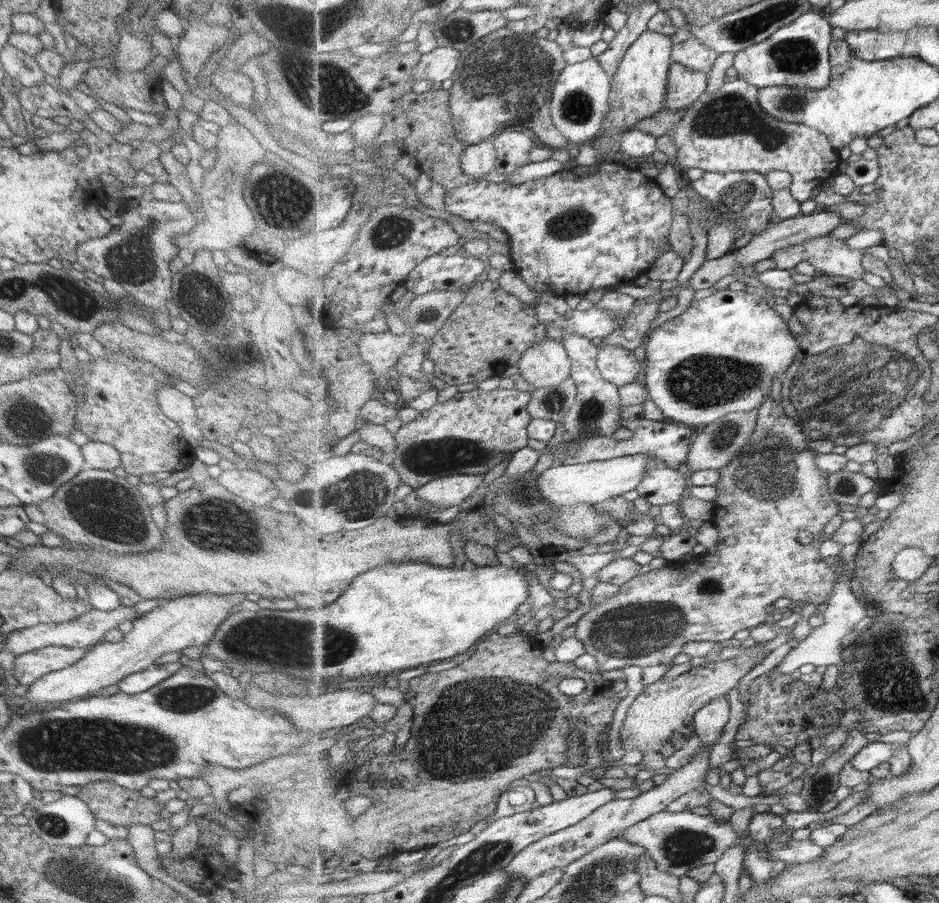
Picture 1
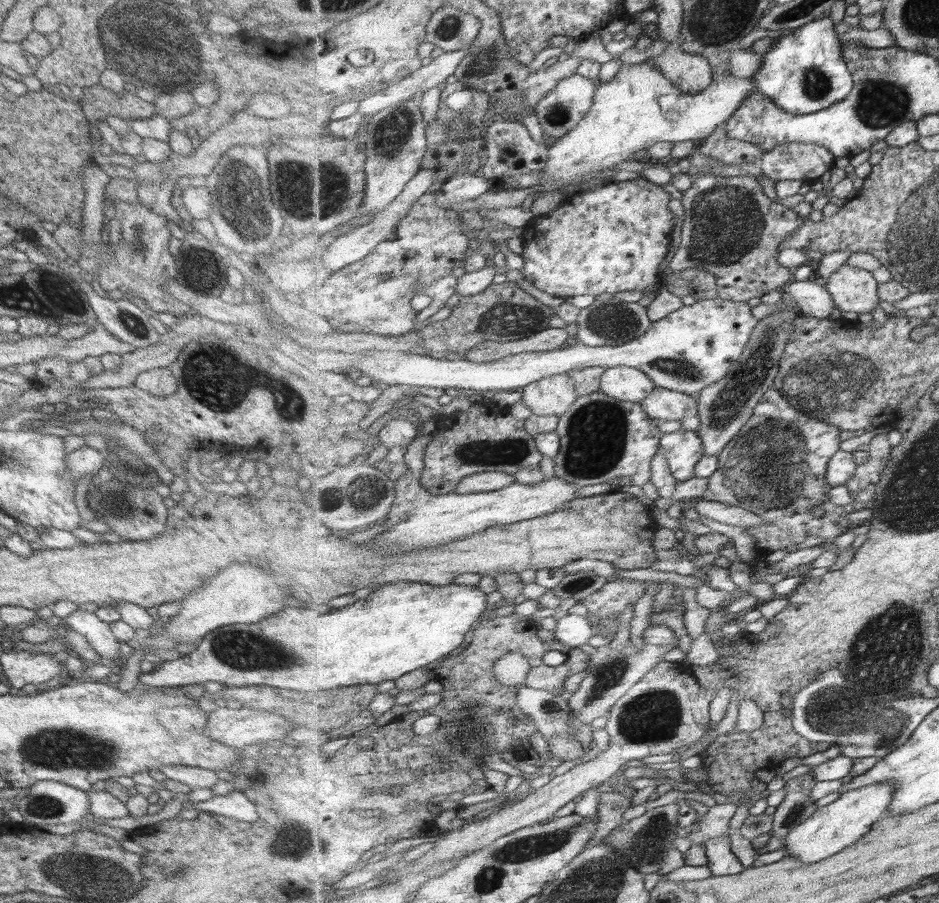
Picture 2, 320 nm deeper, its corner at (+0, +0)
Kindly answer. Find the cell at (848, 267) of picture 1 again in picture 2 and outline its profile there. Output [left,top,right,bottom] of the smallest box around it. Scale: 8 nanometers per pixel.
[827,264,882,314]

